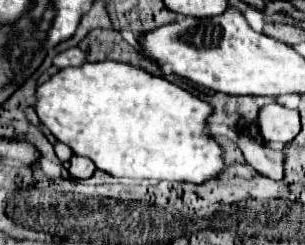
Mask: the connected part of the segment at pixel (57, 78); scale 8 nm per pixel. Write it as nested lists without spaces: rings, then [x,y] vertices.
[[[86,62],[76,68],[64,68],[36,88],[36,114],[44,126],[78,156],[90,158],[96,168],[114,176],[156,178],[172,182],[202,184],[224,170],[220,146],[204,132],[204,122],[212,108],[160,76],[152,76],[140,68],[122,62]]]

